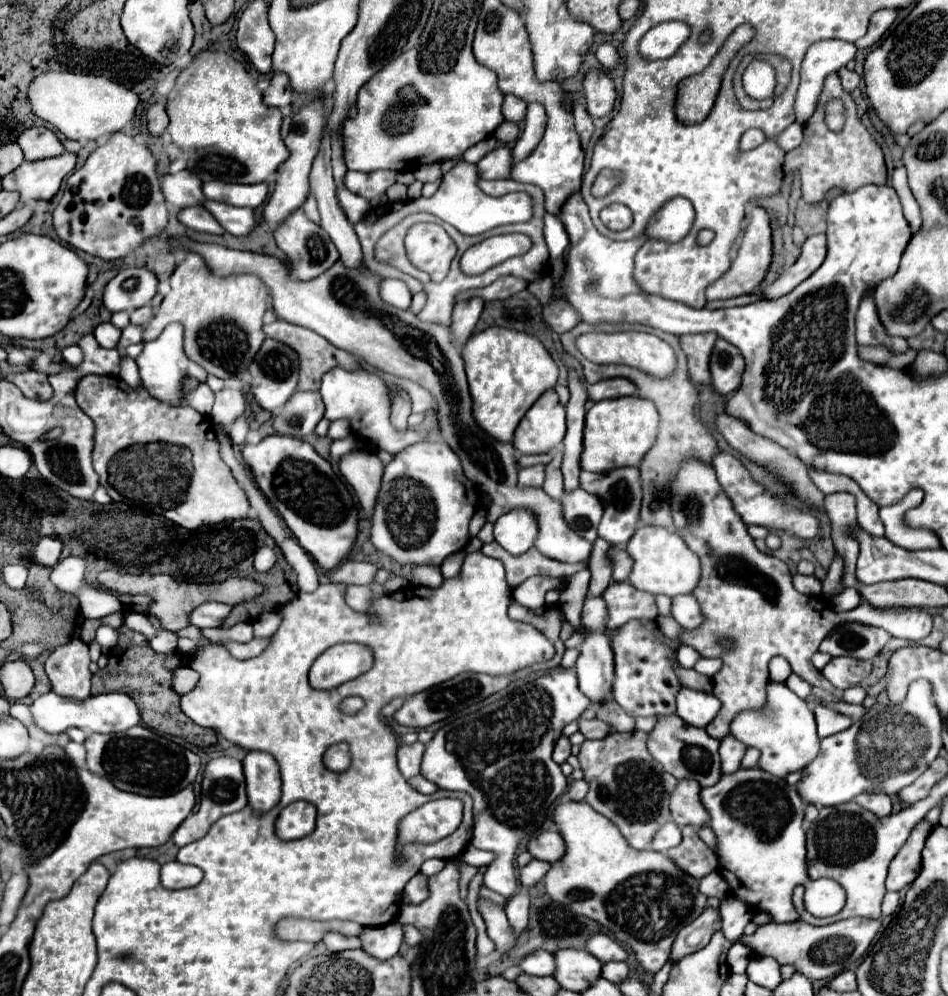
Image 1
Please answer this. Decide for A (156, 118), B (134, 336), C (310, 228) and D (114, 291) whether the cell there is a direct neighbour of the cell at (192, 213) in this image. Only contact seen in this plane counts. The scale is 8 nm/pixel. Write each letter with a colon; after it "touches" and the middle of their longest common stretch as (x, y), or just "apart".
A: apart
B: apart
C: apart
D: apart

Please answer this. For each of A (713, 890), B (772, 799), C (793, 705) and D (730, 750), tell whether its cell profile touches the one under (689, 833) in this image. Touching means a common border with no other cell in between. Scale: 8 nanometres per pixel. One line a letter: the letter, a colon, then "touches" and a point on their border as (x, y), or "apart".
A: touches (708, 874)
B: touches (716, 858)
C: apart
D: apart

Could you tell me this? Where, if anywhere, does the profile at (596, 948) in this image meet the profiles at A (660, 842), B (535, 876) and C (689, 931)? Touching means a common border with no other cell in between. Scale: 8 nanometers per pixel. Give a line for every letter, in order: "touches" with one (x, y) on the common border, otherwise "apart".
A: apart
B: apart
C: apart

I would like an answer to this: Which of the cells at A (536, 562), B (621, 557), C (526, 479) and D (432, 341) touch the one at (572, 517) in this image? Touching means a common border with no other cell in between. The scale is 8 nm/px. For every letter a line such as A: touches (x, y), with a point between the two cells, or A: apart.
A: apart
B: apart
C: apart
D: touches (570, 527)

